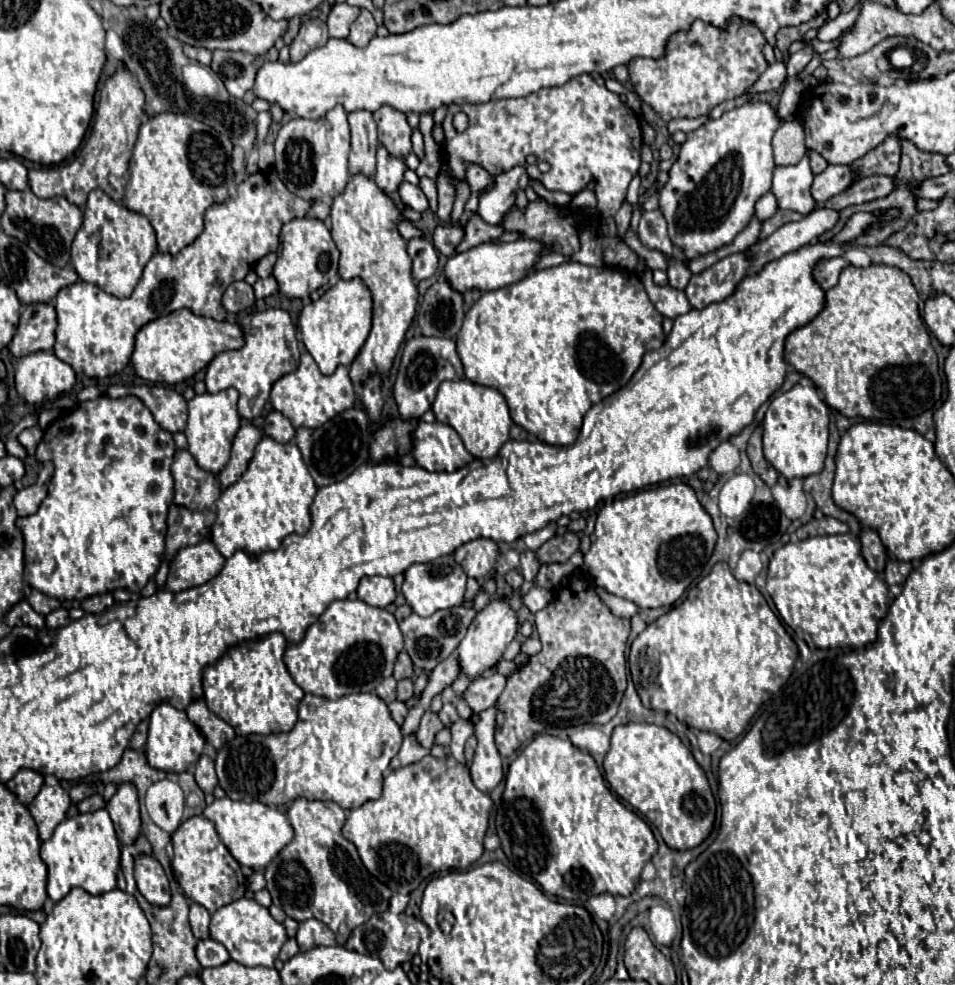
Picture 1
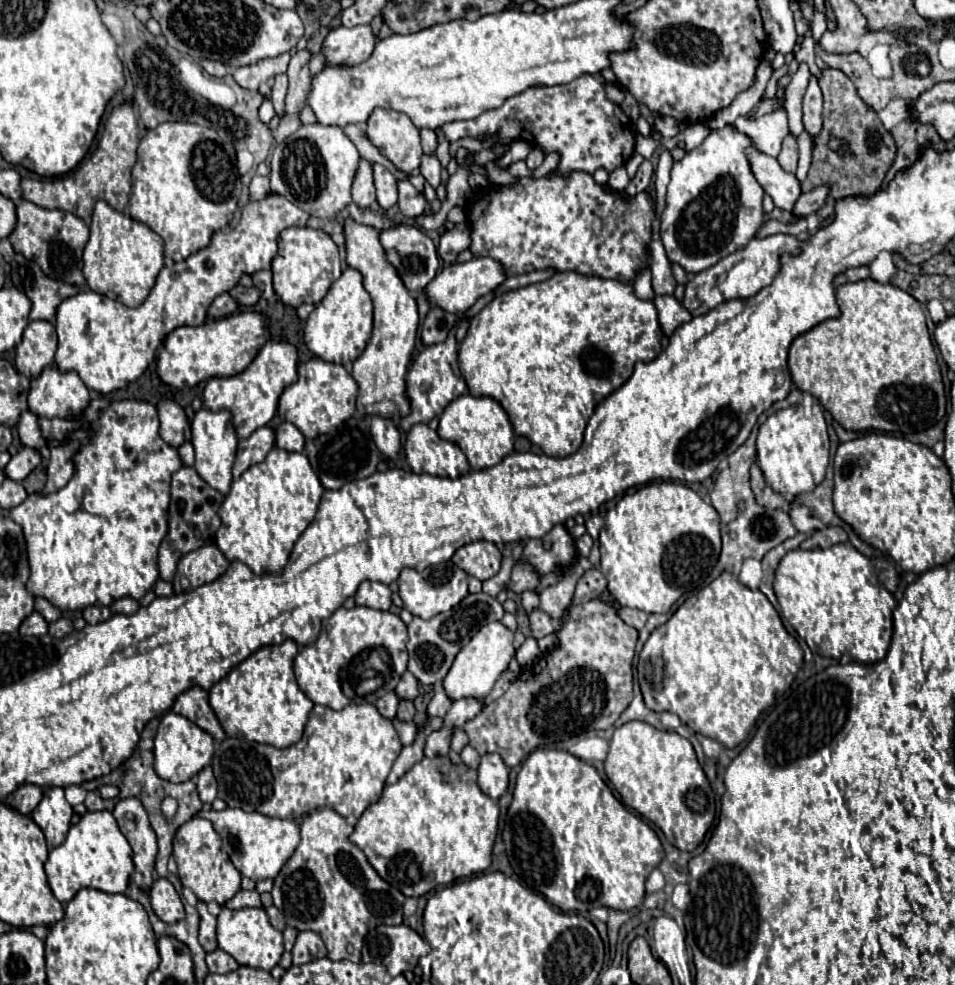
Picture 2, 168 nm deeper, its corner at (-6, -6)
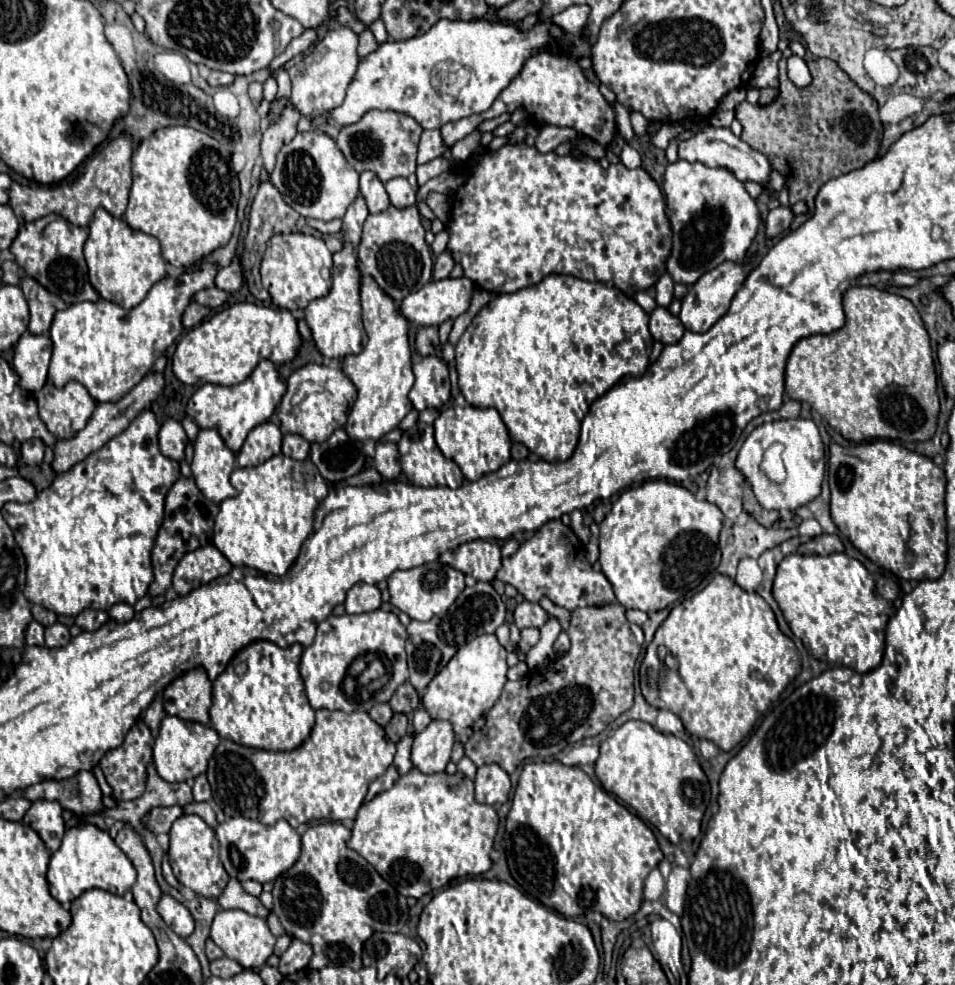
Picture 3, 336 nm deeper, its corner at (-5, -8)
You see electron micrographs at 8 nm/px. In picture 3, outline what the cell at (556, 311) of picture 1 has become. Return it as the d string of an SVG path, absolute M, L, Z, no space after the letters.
M565 274L547 276L539 284L517 290L513 294L497 294L489 300L487 306L483 306L479 310L475 320L469 324L469 328L463 332L463 336L455 344L455 364L457 364L455 368L459 374L461 394L465 396L469 406L495 408L501 414L501 418L509 430L509 436L515 442L525 444L531 452L535 452L543 460L547 460L547 462L569 460L569 456L573 454L573 450L579 442L579 424L581 424L583 416L589 412L589 406L593 404L593 400L603 396L609 388L613 388L613 384L619 384L625 376L641 376L647 370L649 354L651 354L651 346L653 346L653 336L647 328L647 322L649 322L649 316L645 314L645 310L633 298L629 298L621 290L617 290L615 286L609 286L603 282L585 282L575 276L565 276Z

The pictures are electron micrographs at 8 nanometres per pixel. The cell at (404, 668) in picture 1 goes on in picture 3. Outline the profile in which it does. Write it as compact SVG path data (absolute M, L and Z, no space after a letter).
M405 682L401 688L397 688L397 692L393 694L393 698L389 700L393 712L401 712L401 714L411 714L417 706L419 706L419 696L415 692L415 688Z

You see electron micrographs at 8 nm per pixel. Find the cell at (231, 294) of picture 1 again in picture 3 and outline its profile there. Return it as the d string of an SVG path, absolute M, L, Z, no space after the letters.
M191 302L191 304L185 308L185 312L183 312L183 316L181 316L181 322L183 322L185 328L193 328L193 326L197 326L209 312L211 312L211 310L209 310L207 306L201 306L201 304Z

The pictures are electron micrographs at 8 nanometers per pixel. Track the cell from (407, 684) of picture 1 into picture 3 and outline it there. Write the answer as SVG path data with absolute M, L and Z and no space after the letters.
M395 714L391 718L391 722L385 726L385 734L391 742L399 742L407 734L407 726L409 726L407 716L405 714Z

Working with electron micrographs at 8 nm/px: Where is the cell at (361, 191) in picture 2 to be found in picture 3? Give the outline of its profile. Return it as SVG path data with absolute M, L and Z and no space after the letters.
M357 196L355 202L347 208L347 214L343 216L343 246L339 252L333 254L333 288L327 296L309 302L309 306L305 308L305 322L313 332L317 350L325 358L343 358L349 354L359 354L365 348L367 336L361 324L361 298L359 298L361 272L357 266L355 248L359 246L361 228L367 214L369 212L363 196Z

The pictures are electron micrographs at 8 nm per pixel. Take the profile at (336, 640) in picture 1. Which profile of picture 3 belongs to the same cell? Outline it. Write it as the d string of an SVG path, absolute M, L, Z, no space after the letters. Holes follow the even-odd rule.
M365 612L365 614L343 614L343 616L327 616L321 624L317 624L317 636L315 642L303 650L301 658L301 676L305 680L307 698L313 710L327 708L327 710L343 710L343 712L369 712L375 704L389 702L393 692L407 682L409 670L407 670L407 654L405 654L405 642L407 642L407 630L399 622L399 618L393 612ZM381 660L381 678L369 680L369 684L359 684L359 676L369 668L369 662Z

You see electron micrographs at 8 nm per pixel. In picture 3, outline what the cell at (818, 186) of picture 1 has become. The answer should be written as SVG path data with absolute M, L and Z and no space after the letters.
M779 206L779 208L771 210L765 218L765 236L771 240L771 238L783 234L789 228L791 220L793 220L793 212L789 208Z

